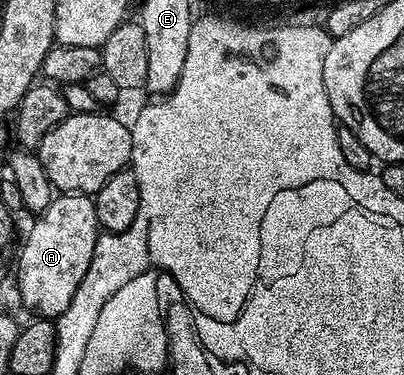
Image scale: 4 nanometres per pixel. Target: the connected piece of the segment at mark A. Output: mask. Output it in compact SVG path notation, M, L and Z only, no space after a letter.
M57 193L52 202L42 213L35 215L32 227L24 238L24 247L20 250L20 263L16 266L16 286L20 289L20 298L33 310L33 315L44 320L55 320L66 308L70 308L70 300L74 300L74 292L78 292L78 284L82 284L82 276L86 276L86 268L90 268L90 260L94 256L94 244L102 233L96 215L96 203L87 194Z

